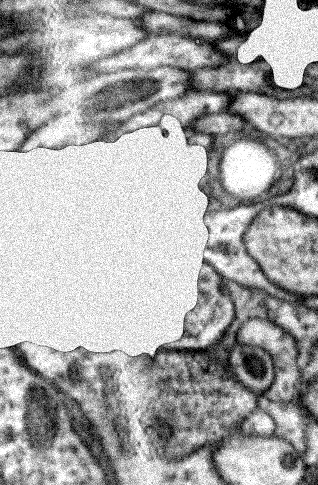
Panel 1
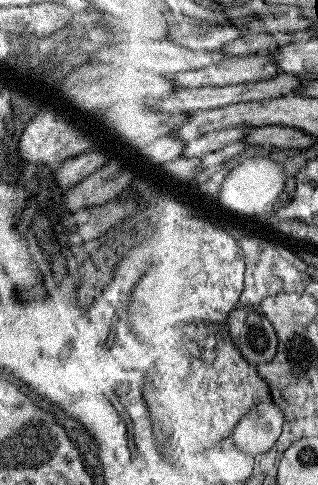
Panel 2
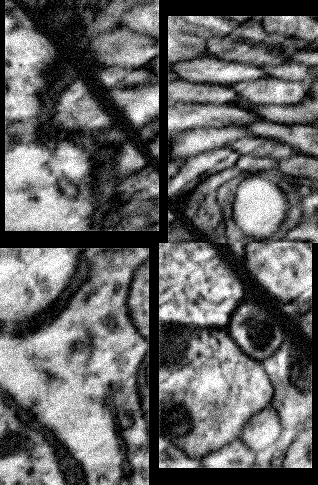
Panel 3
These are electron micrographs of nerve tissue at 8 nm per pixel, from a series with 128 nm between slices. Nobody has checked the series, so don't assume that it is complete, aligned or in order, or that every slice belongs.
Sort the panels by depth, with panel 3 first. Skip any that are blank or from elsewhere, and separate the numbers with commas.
3, 2, 1

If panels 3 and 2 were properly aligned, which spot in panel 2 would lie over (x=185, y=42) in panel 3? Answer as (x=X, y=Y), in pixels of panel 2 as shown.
(x=175, y=30)

